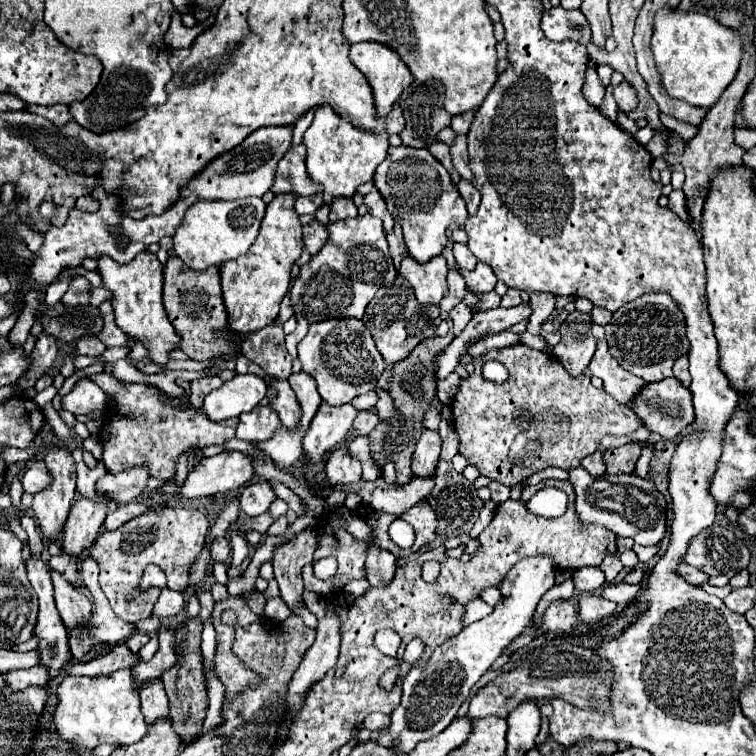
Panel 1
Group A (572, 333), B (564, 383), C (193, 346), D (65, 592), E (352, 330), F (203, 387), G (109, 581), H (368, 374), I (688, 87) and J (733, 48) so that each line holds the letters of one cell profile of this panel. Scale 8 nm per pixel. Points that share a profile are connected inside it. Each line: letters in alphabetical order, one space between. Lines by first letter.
A
B
C
D
E H
F
G
I J

